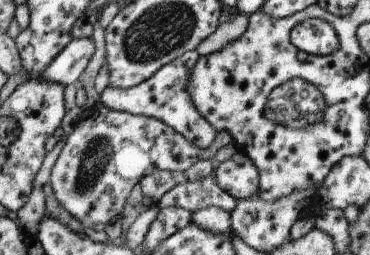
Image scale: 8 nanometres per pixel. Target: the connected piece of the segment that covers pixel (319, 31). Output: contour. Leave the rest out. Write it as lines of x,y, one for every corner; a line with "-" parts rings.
317,18
304,19
292,27
289,41
311,55
331,55
339,47
339,40
331,26

